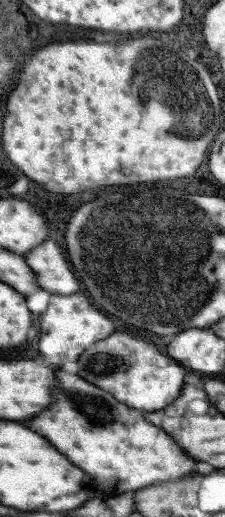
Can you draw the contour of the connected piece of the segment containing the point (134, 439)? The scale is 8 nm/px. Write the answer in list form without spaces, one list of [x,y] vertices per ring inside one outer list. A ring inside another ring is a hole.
[[[54,370],[54,392],[52,392],[52,402],[36,414],[34,418],[26,420],[26,426],[34,430],[36,434],[44,436],[60,454],[66,456],[74,466],[84,470],[94,482],[106,492],[124,492],[124,490],[138,490],[154,482],[168,482],[176,480],[182,476],[192,474],[194,462],[166,436],[166,432],[154,428],[152,424],[144,420],[140,410],[124,406],[110,398],[104,390],[88,384],[86,380],[78,378],[76,374],[68,374],[64,370]]]

